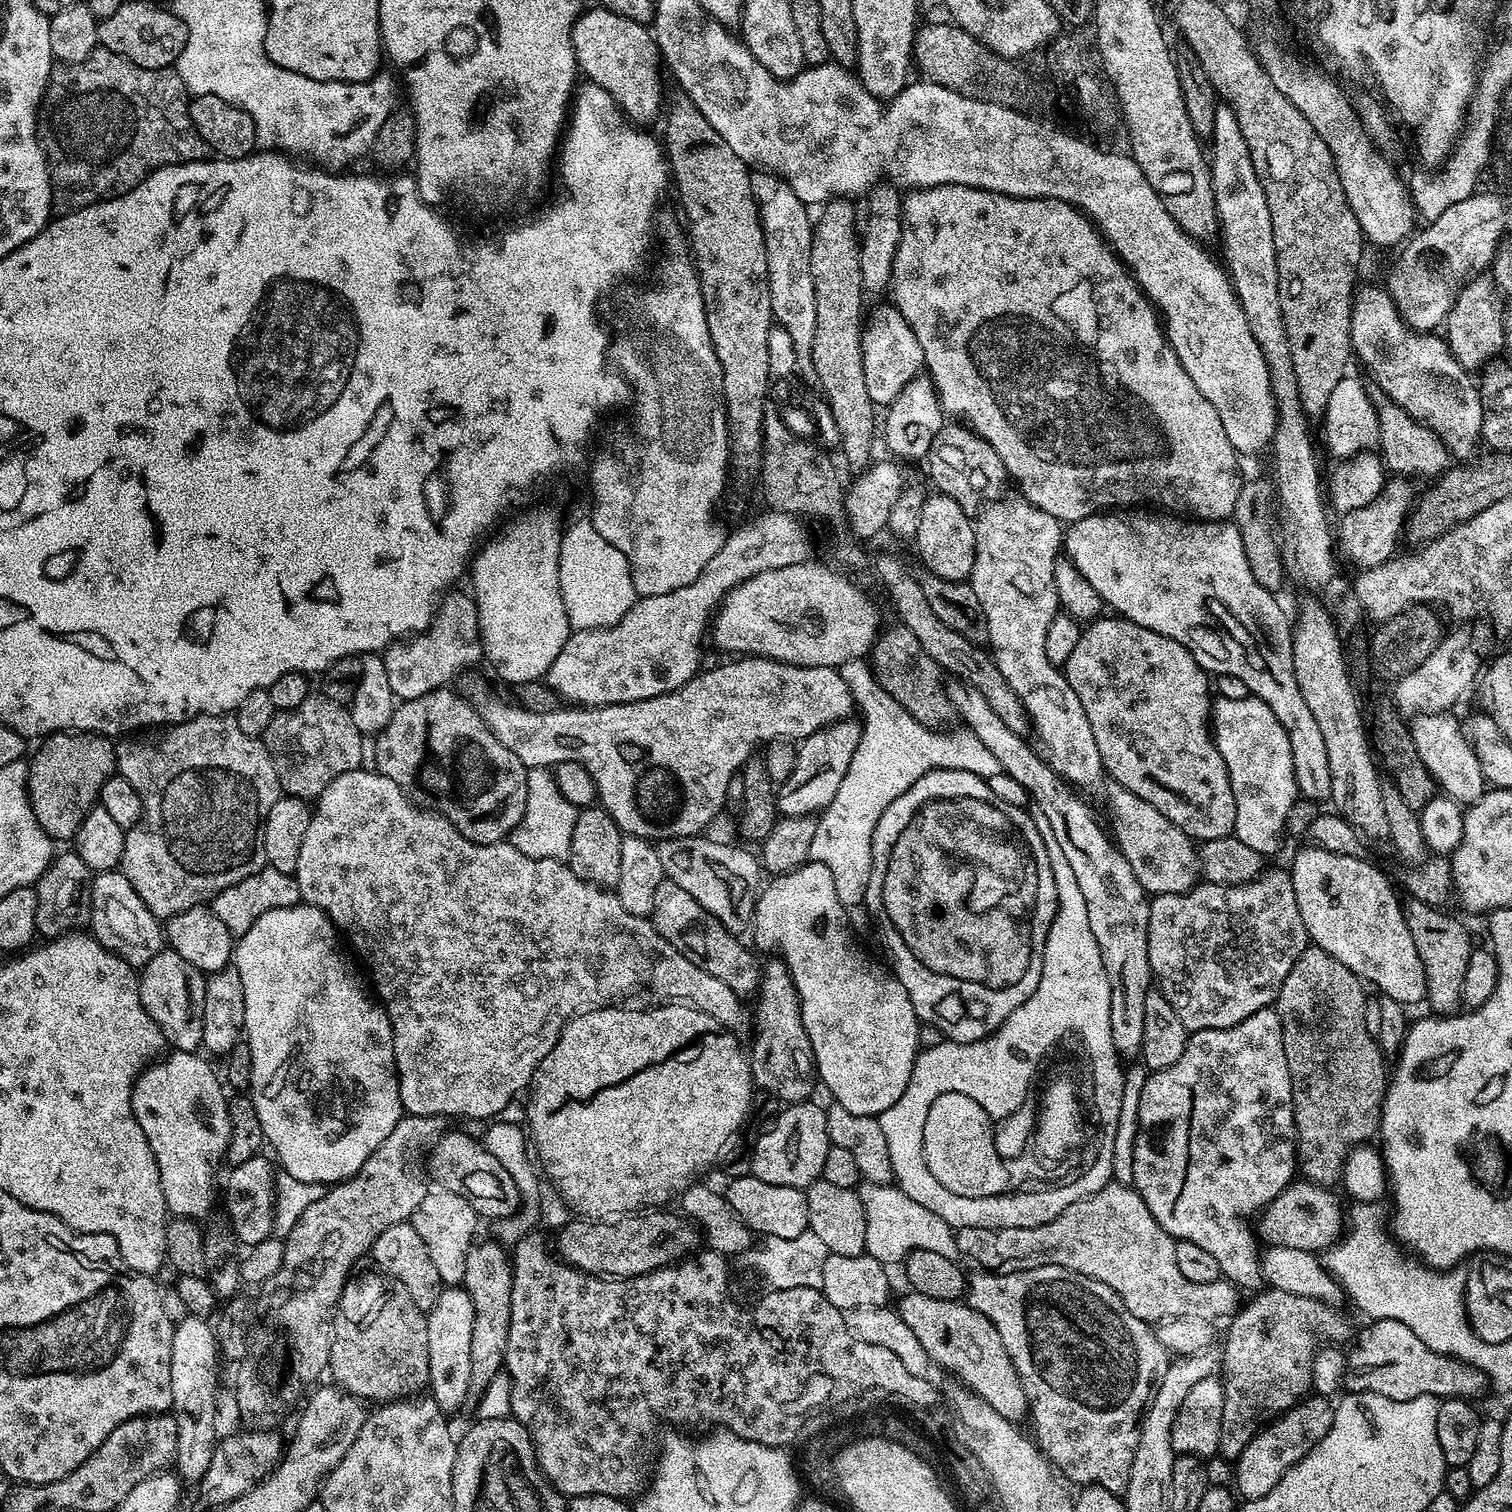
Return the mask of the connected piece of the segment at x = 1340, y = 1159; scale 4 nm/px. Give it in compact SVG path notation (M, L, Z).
M1309 946L1304 949L1304 952L1298 958L1298 962L1294 962L1290 974L1286 974L1286 982L1282 982L1280 994L1274 1001L1274 1007L1280 1013L1280 1021L1284 1023L1284 1049L1286 1050L1286 1062L1290 1070L1290 1078L1292 1079L1292 1113L1296 1119L1297 1139L1296 1163L1299 1175L1305 1181L1313 1184L1335 1185L1335 1180L1337 1183L1341 1179L1342 1173L1346 1168L1346 1165L1344 1165L1344 1155L1355 1144L1360 1144L1363 1140L1370 1139L1371 1136L1375 1137L1380 1126L1380 1110L1384 1102L1384 1093L1388 1091L1390 1076L1384 1073L1384 1060L1386 1060L1386 1056L1380 1050L1379 1039L1372 1036L1370 1031L1366 1030L1366 1018L1364 1017L1366 994L1364 994L1363 987L1365 988L1365 985L1360 977L1355 976L1346 966L1342 966L1342 962L1338 962L1338 958L1326 954L1326 950Z

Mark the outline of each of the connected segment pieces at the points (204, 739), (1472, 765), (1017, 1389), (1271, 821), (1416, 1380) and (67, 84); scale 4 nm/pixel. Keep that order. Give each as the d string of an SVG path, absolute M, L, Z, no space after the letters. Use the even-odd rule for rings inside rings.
M221 714L218 716L196 716L192 720L183 720L180 724L166 724L163 726L152 726L147 730L136 730L131 734L115 741L116 745L116 771L134 790L138 790L138 798L142 798L142 810L144 817L134 825L133 828L127 829L124 834L124 849L120 859L119 871L124 873L125 878L130 882L146 902L146 906L157 918L167 918L173 915L172 895L175 892L208 892L215 894L220 892L226 886L242 882L242 878L253 876L258 870L266 867L264 858L264 819L266 814L270 814L270 806L278 802L282 795L280 779L274 770L274 762L270 758L268 749L264 747L263 739L242 734L238 727L235 715Z
M1452 714L1414 715L1410 720L1410 731L1414 746L1418 750L1418 758L1435 778L1439 789L1457 804L1467 806L1484 795L1486 781L1475 747L1470 743L1469 737L1468 740L1464 737L1459 722L1450 715Z
M911 1290L898 1303L898 1311L902 1322L914 1330L914 1338L922 1342L922 1350L926 1350L929 1361L933 1365L941 1364L953 1372L955 1379L964 1387L976 1393L976 1372L984 1364L978 1360L992 1360L998 1364L998 1414L1008 1414L1008 1418L1023 1421L1029 1415L1028 1399L1014 1370L1014 1362L1010 1362L1010 1354L1006 1354L1006 1346L1002 1346L1002 1334L978 1310L974 1310L966 1302L960 1300L939 1300L926 1298L926 1294L918 1294Z
M1251 694L1237 700L1217 699L1210 713L1210 720L1214 725L1216 749L1226 762L1234 790L1235 839L1240 839L1250 851L1257 852L1260 856L1272 856L1280 848L1280 839L1286 836L1287 814L1300 796L1288 731L1284 729L1279 716L1276 715L1276 709L1267 700Z
M1374 1320L1367 1326L1369 1328L1361 1336L1359 1333L1355 1337L1352 1352L1347 1353L1344 1388L1348 1392L1373 1392L1386 1398L1409 1400L1419 1396L1473 1398L1482 1395L1486 1389L1484 1375L1478 1369L1430 1350L1410 1326L1402 1326L1402 1322L1393 1320Z
M97 47L96 51L81 64L57 63L48 79L42 107L38 113L38 135L40 144L44 147L44 157L48 159L48 173L52 179L53 205L60 210L75 210L91 204L101 204L104 200L112 200L115 196L126 194L134 186L141 184L154 170L171 164L189 164L195 160L209 159L213 155L213 151L211 146L200 137L198 130L194 130L194 122L190 122L189 99L190 96L184 87L182 78L172 68L134 66L134 62L121 56L115 56L113 52L105 48Z

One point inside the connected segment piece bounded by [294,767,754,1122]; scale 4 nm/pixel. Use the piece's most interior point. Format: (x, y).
(481, 955)

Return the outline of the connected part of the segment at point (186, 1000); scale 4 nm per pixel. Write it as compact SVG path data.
M162 950L150 962L144 965L139 973L140 981L140 1001L154 1020L165 1041L177 1052L196 1052L203 1042L203 1011L206 1001L206 976L193 966L188 964L186 958L182 958L171 950Z

